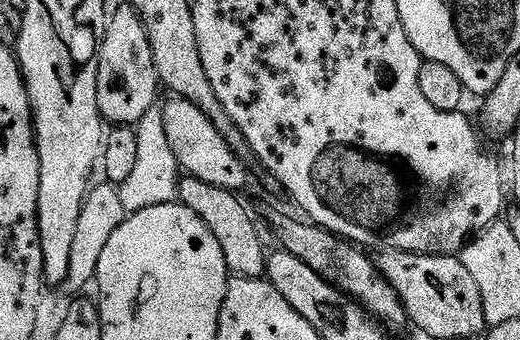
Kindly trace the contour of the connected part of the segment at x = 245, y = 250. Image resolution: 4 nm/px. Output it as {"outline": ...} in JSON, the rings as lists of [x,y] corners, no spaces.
{"outline":[[[182,177],[179,182],[179,201],[182,206],[191,208],[199,220],[203,220],[210,228],[215,240],[223,249],[229,272],[234,277],[260,278],[265,275],[265,250],[257,226],[249,215],[249,210],[240,202],[238,195],[231,190],[207,184],[198,178]]]}

